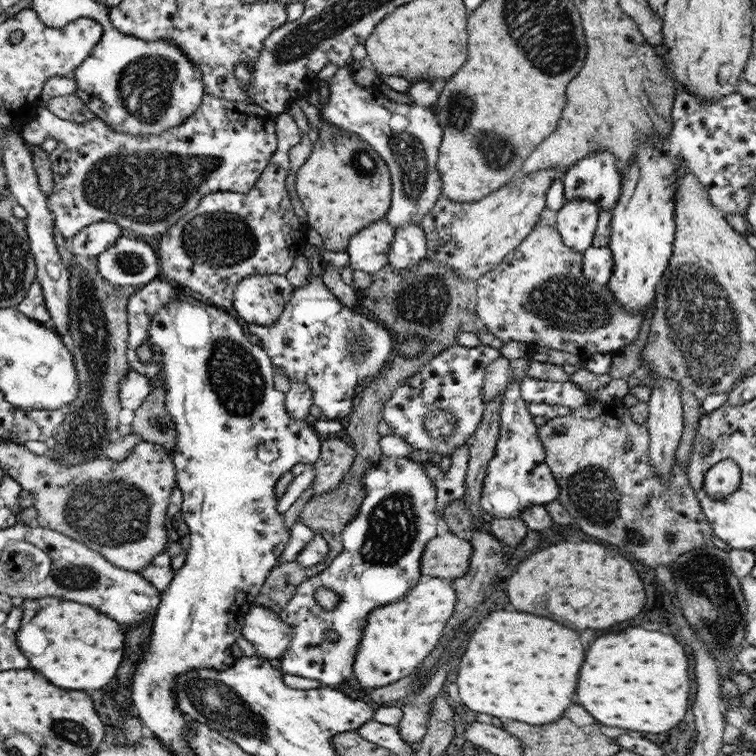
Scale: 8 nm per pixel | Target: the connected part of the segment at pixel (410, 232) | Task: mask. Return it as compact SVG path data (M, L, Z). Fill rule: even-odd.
M408 224L395 230L395 240L388 253L389 264L396 271L404 271L427 258L426 234L419 224Z

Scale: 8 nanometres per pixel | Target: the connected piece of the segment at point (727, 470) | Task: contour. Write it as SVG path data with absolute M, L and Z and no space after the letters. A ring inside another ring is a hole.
M726 458L709 468L702 484L702 490L706 490L707 496L712 497L712 500L724 499L726 495L738 489L741 478L742 472L738 464Z

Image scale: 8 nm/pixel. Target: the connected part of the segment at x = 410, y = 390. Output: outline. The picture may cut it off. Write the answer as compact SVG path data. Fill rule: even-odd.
M460 344L446 348L435 360L423 366L390 395L390 399L382 407L384 422L390 424L390 428L394 428L393 435L403 439L413 450L424 450L428 454L442 454L448 457L454 448L470 443L476 432L485 408L482 384L486 376L486 366L500 355L498 349L484 344L474 348ZM436 409L450 411L456 418L456 430L448 439L442 441L432 441L428 432L424 430L426 415Z

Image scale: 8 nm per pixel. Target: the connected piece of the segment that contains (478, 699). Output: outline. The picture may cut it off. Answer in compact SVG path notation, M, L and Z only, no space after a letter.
M498 610L486 616L466 646L458 666L456 684L460 688L462 702L480 714L490 714L496 718L510 718L518 722L526 722L532 726L552 724L564 716L566 708L574 704L576 688L578 688L578 672L584 660L584 646L580 642L580 634L542 616L532 616L526 612L506 612Z

